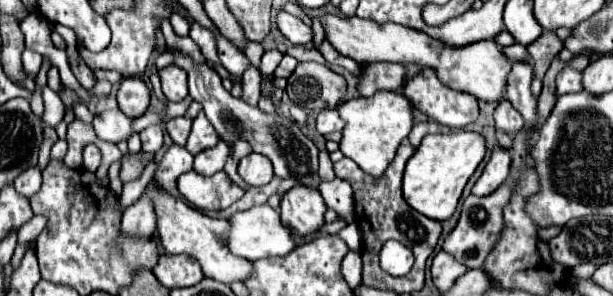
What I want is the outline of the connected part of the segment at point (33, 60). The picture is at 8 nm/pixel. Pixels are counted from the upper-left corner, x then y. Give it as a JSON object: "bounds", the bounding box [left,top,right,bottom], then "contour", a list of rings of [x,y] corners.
{"bounds":[22,48,42,74],"contour":[[[28,48],[22,52],[22,64],[26,66],[26,72],[28,72],[28,74],[38,72],[38,70],[40,70],[40,62],[42,62],[42,56],[40,56],[38,52],[28,50]]]}

